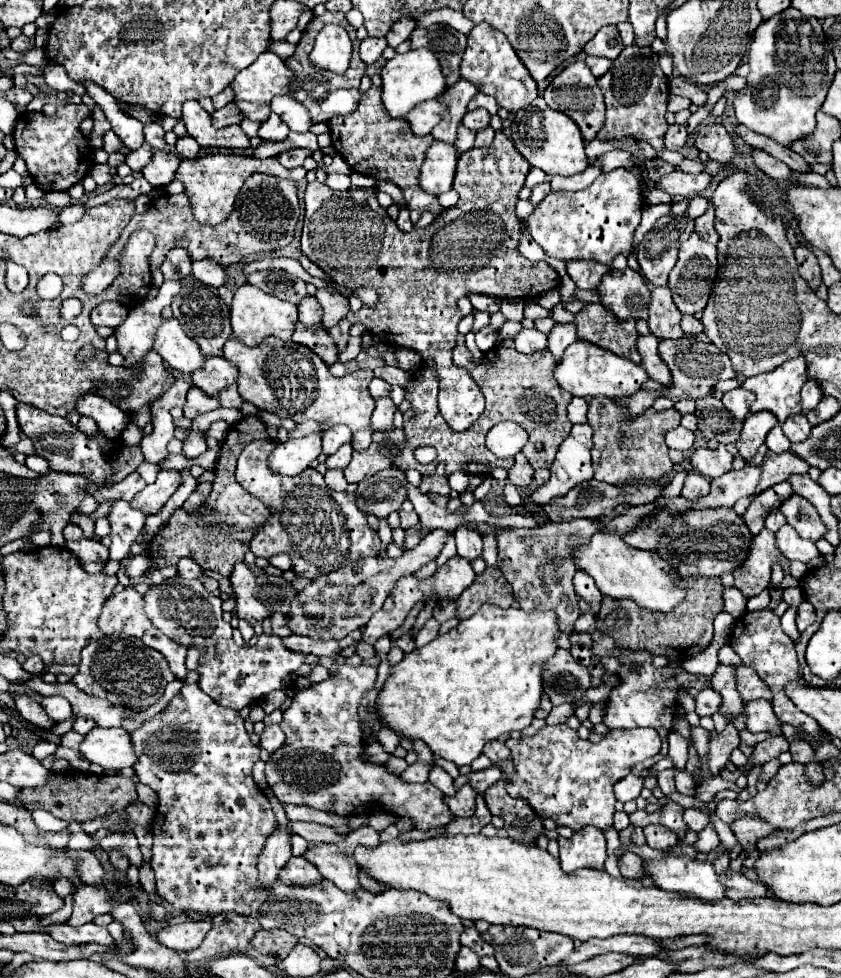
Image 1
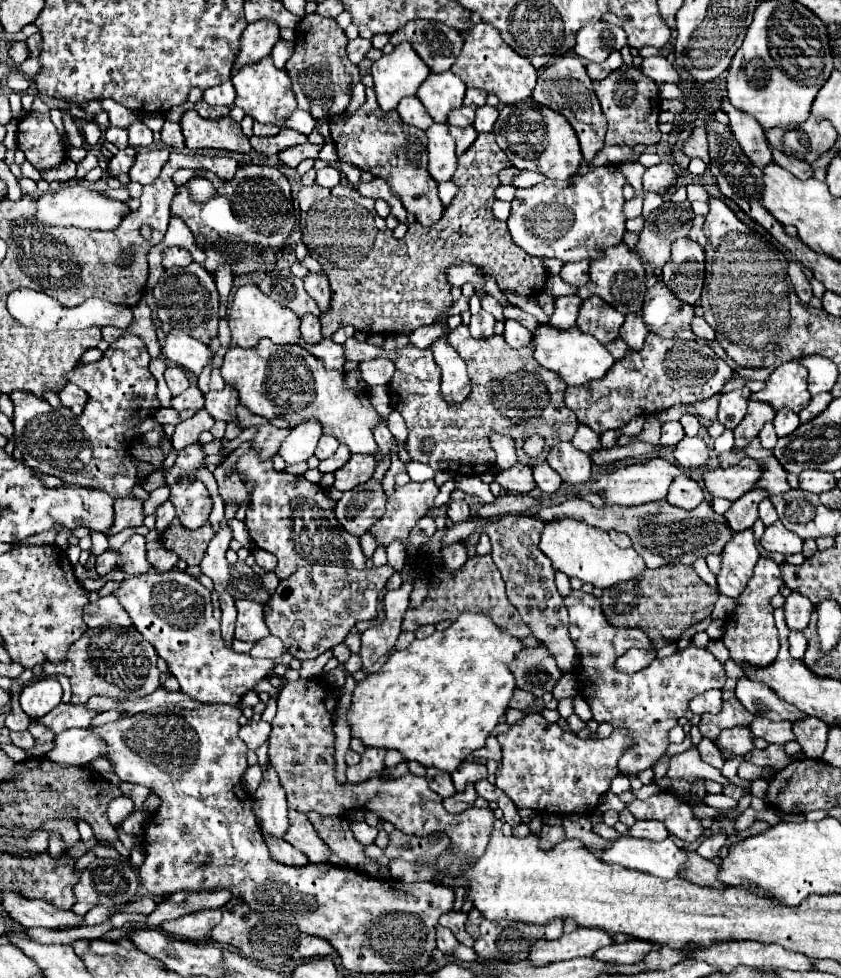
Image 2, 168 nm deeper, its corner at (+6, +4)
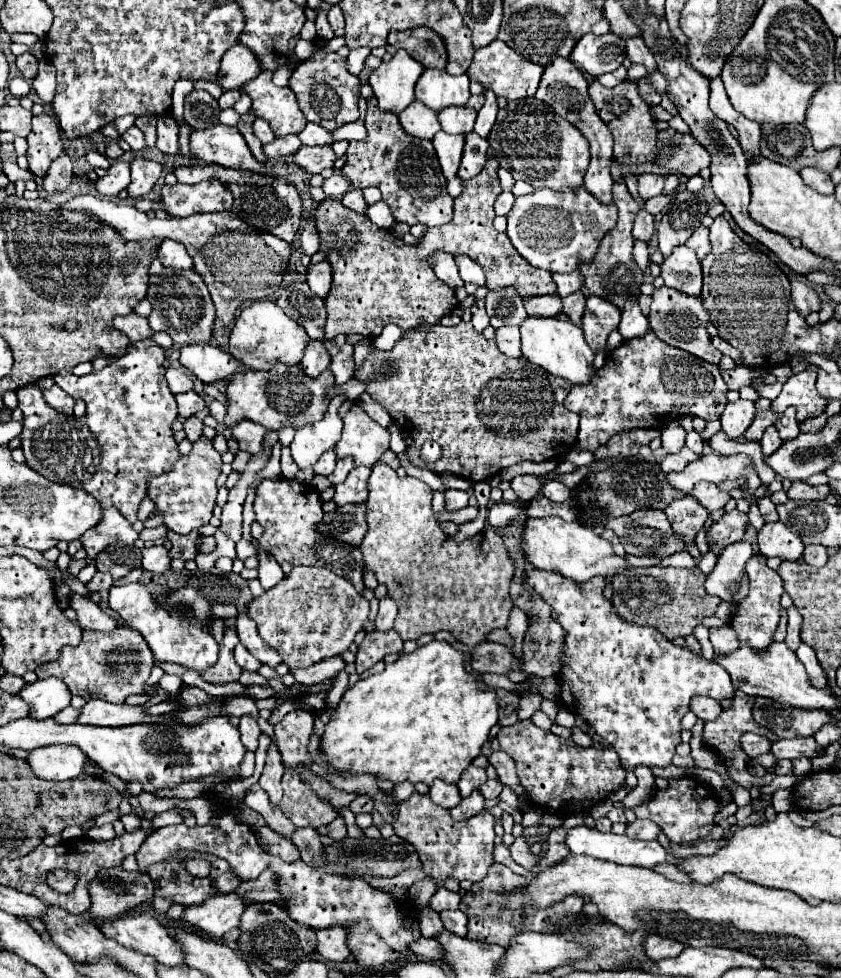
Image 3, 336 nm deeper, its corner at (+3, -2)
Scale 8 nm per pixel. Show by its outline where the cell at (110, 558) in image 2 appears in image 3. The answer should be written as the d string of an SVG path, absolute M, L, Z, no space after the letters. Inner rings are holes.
M97 572L97 574L93 576L93 580L87 584L87 588L89 588L89 592L99 592L99 590L111 588L111 584L113 584L113 578L111 578L109 574Z

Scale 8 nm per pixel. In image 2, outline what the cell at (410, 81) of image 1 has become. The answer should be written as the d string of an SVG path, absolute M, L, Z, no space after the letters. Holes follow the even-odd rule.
M400 42L392 54L382 56L370 68L378 106L390 112L404 96L414 96L418 86L428 78L430 68L418 58L414 48Z

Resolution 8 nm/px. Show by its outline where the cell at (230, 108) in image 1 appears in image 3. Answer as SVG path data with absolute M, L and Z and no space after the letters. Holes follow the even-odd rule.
M193 90L185 98L185 120L191 128L209 128L219 124L219 106L217 100L211 98L203 90Z

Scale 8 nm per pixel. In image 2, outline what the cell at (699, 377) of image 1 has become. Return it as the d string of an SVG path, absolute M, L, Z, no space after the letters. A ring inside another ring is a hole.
M648 334L646 342L642 346L640 352L626 352L624 358L616 360L614 366L610 368L610 372L606 372L606 376L602 380L594 380L582 386L568 386L566 394L564 394L564 402L570 410L576 412L578 422L592 428L596 434L604 434L606 430L618 430L622 428L626 422L630 422L632 416L650 416L662 410L668 410L676 404L694 404L694 402L702 402L708 400L716 394L722 392L724 384L732 378L732 368L720 360L714 350L706 344L694 342L694 340L680 340L680 338L660 338L656 334Z

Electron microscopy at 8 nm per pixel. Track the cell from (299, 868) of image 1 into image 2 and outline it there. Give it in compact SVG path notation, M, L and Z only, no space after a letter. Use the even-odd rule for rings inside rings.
M266 836L266 844L268 844L272 856L274 856L278 862L286 864L286 866L300 866L300 864L306 864L306 862L308 862L308 858L306 858L304 852L296 850L292 844L288 844L288 842L282 840L282 838Z

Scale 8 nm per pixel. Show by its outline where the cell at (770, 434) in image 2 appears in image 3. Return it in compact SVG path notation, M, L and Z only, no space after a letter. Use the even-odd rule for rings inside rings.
M769 426L769 428L765 430L763 438L761 438L761 448L763 448L763 454L765 454L765 456L773 454L773 452L775 452L781 444L783 444L783 440L779 438L779 434L777 434L775 426Z

